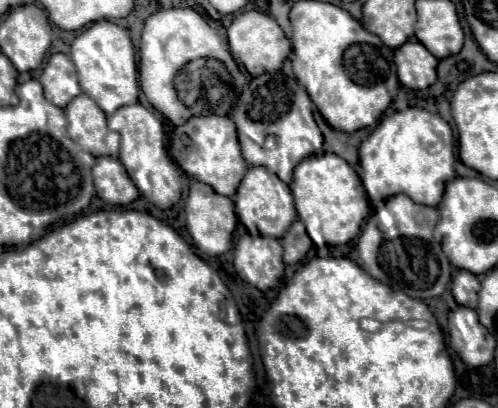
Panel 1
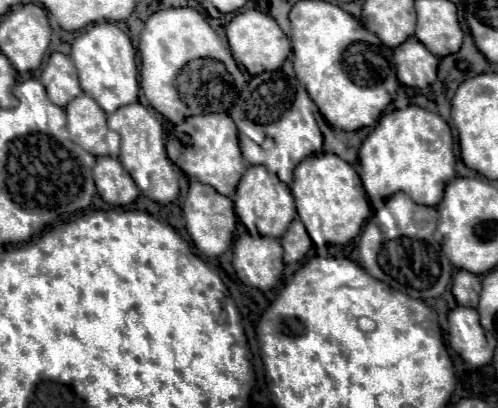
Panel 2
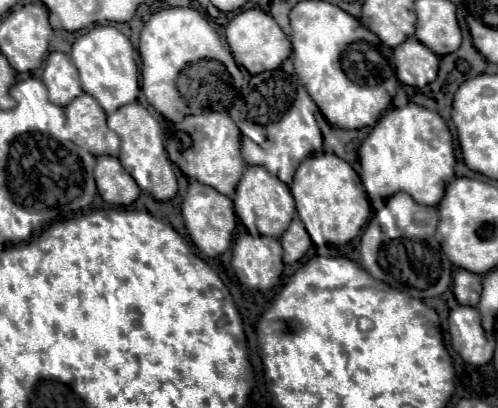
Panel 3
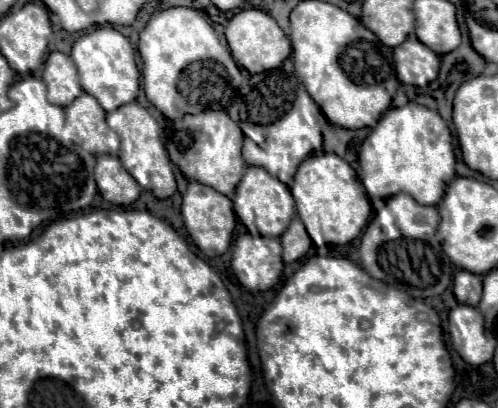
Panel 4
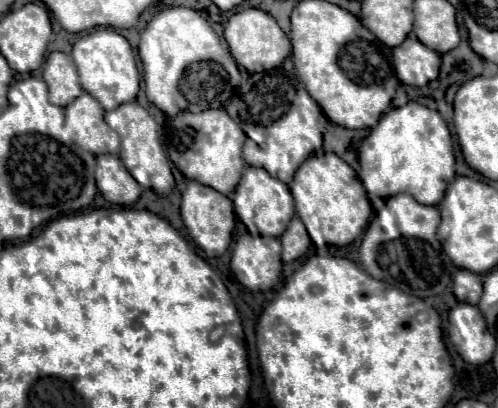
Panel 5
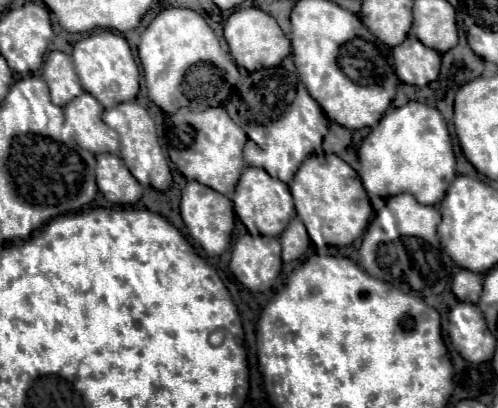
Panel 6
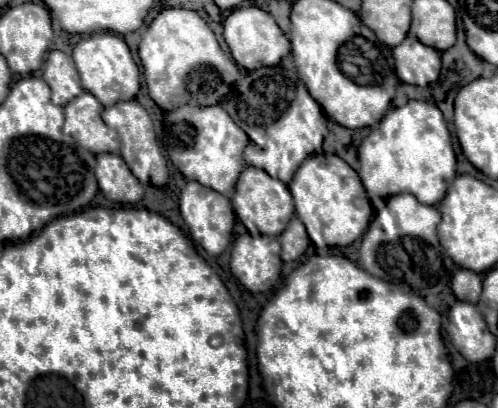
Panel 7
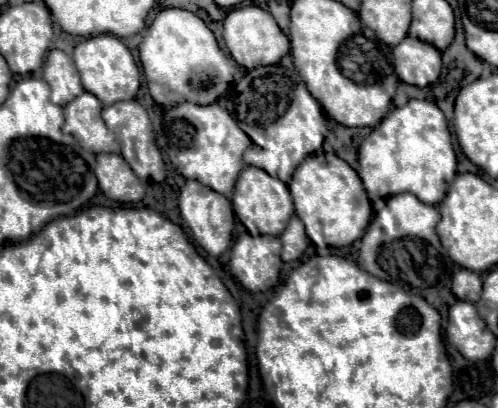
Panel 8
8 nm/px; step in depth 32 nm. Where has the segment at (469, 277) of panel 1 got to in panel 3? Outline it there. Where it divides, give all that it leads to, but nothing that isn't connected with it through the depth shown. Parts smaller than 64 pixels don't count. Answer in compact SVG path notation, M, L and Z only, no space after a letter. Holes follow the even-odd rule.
M456 270L454 274L454 296L460 304L476 306L480 302L482 276L472 274L468 270Z

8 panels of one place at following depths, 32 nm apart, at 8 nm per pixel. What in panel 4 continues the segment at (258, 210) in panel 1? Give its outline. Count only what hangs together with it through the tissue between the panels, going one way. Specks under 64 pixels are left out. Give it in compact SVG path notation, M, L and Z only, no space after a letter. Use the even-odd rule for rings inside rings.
M248 166L246 174L242 176L242 180L236 188L234 212L252 236L274 236L274 238L278 238L288 228L288 224L294 216L294 202L292 202L292 210L290 210L290 190L284 182L270 176L264 168Z

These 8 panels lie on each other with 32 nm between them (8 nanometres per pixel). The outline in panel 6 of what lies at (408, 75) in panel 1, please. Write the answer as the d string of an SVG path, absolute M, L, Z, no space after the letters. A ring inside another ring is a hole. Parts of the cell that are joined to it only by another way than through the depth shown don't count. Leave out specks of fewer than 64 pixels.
M408 36L400 46L392 50L396 76L404 84L426 86L434 82L440 74L440 54L416 40L416 36Z

